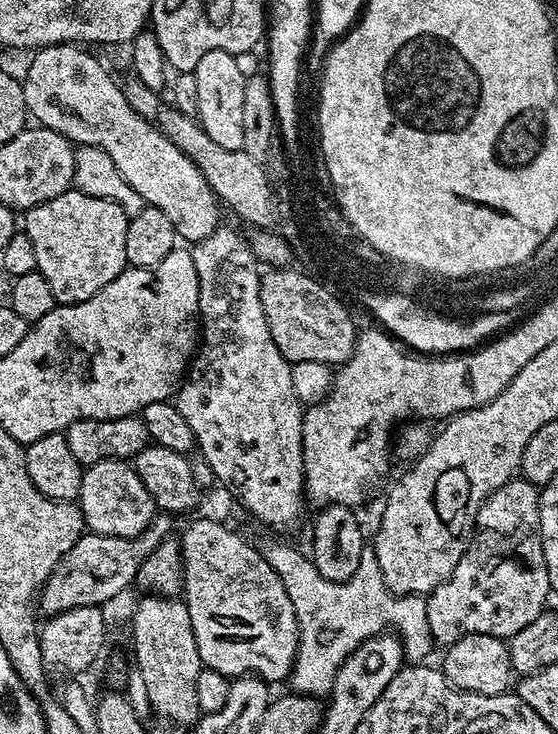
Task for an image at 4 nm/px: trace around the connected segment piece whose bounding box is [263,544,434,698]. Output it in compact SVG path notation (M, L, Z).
M272 544L263 549L263 554L266 562L270 562L274 574L282 578L282 586L286 586L286 594L290 594L290 602L294 605L294 614L298 618L298 650L290 684L296 687L293 689L299 695L327 697L334 686L336 672L346 662L346 658L350 658L350 654L354 654L354 650L358 650L362 642L372 636L381 635L385 630L391 630L400 637L405 661L424 662L429 659L427 656L431 654L432 648L434 649L434 641L430 634L430 622L426 618L427 599L424 596L393 596L392 591L384 585L375 547L364 547L358 570L352 578L340 584L324 578L305 553L303 556L298 549L291 548L288 544Z

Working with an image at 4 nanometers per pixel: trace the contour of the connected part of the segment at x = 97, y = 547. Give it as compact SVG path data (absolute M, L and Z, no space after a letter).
M157 514L152 525L134 538L103 536L97 532L80 536L78 542L74 542L74 546L70 546L67 554L57 562L50 578L40 588L39 611L44 611L43 615L49 618L78 606L104 606L107 600L114 599L119 592L126 591L128 587L131 589L136 583L142 562L146 562L146 558L158 550L160 543L173 535L172 520L171 515Z

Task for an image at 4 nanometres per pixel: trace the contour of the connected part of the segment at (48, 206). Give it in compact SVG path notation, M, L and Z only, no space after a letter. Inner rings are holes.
M79 190L58 194L58 198L50 198L50 202L42 202L23 213L22 230L30 238L30 246L34 246L36 271L42 274L42 278L46 278L57 305L86 302L94 294L98 294L98 290L102 290L106 282L114 282L114 278L118 278L118 274L129 267L126 258L129 219L128 213L118 202L94 198Z

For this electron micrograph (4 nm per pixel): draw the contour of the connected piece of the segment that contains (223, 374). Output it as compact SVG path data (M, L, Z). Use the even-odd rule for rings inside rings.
M221 226L210 234L210 238L195 241L190 248L194 258L194 270L198 270L198 286L200 287L200 318L199 327L202 329L202 339L193 355L191 365L174 397L178 414L186 418L186 426L190 426L195 447L200 448L199 455L210 466L215 479L221 485L229 488L235 496L235 501L241 509L243 507L252 516L264 518L268 522L280 522L287 516L296 516L306 508L304 494L304 447L302 446L302 426L304 425L305 409L301 400L296 396L294 383L291 382L292 364L274 346L274 338L270 338L270 326L266 326L266 314L262 314L262 298L260 297L261 265L252 252L247 239L244 240L232 228Z

